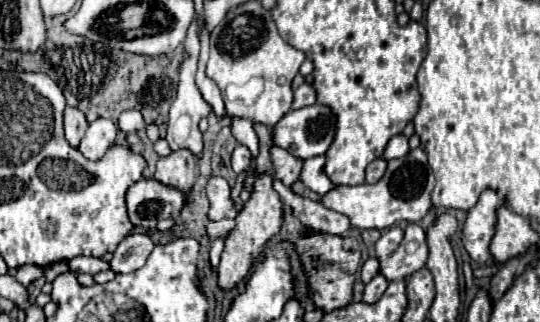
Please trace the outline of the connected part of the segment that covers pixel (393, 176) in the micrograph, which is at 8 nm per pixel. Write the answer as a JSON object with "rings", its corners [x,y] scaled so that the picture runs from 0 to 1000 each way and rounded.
{"rings":[[[781,460],[759,466],[752,491],[722,497],[715,540],[696,571],[663,578],[626,578],[596,609],[596,634],[619,658],[648,677],[652,708],[667,714],[711,714],[737,689],[774,689],[800,646],[796,596],[804,584],[804,534],[793,509],[789,472]]]}

